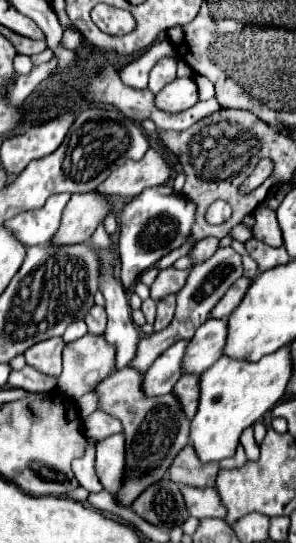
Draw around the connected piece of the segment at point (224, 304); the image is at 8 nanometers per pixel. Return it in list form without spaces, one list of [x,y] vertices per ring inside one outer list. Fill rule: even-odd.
[[[230,246],[228,248],[220,248],[214,256],[210,256],[210,260],[204,260],[202,264],[196,264],[190,270],[186,286],[178,292],[178,308],[176,308],[176,316],[174,316],[172,324],[168,328],[164,328],[162,332],[154,332],[150,336],[142,336],[142,340],[138,342],[138,352],[136,352],[134,360],[130,362],[130,368],[138,370],[138,372],[146,372],[150,368],[150,364],[166,348],[170,348],[174,342],[178,342],[178,340],[190,340],[190,336],[194,336],[196,328],[202,326],[210,318],[210,312],[212,312],[214,318],[226,318],[226,316],[230,316],[234,312],[234,308],[242,302],[248,286],[252,284],[252,278],[242,276],[242,272],[244,272],[244,268],[242,268],[242,256],[238,252],[234,252]]]

